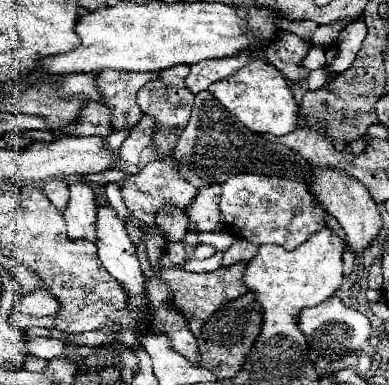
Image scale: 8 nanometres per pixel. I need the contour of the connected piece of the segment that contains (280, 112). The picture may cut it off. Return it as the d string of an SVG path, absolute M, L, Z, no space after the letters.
M248 63L230 77L216 81L208 91L250 131L286 135L296 127L298 105L284 75L268 63Z

